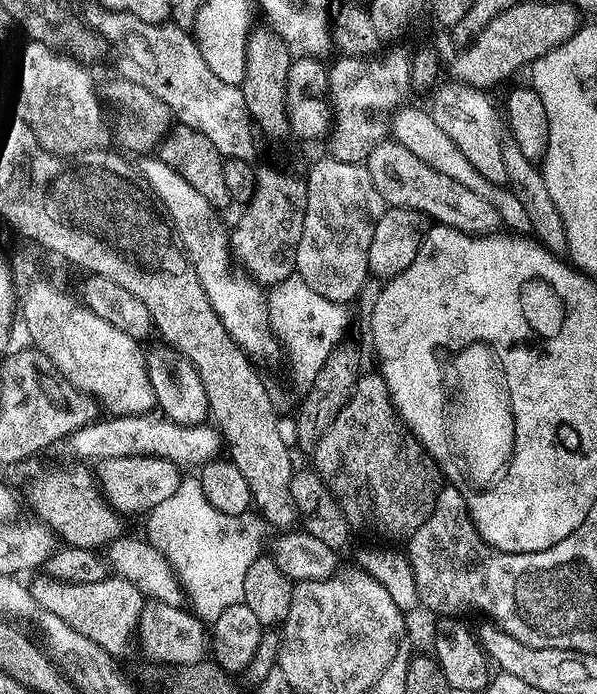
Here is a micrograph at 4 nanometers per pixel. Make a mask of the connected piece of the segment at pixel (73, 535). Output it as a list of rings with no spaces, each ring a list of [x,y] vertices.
[[[78,462],[69,472],[48,472],[37,482],[32,488],[32,508],[65,545],[75,548],[103,549],[126,530],[123,515],[109,506],[91,469]]]

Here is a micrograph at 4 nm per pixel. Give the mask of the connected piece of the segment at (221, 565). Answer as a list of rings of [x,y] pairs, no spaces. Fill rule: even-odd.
[[[181,479],[178,490],[166,502],[147,513],[146,538],[170,562],[184,588],[191,611],[199,620],[211,622],[226,606],[241,603],[246,586],[246,570],[262,554],[266,524],[259,515],[222,514],[206,502],[199,479]]]

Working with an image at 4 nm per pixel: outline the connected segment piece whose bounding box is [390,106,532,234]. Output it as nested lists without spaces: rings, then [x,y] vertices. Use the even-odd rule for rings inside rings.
[[[400,106],[392,114],[392,122],[390,125],[390,136],[395,143],[406,146],[406,149],[414,153],[428,166],[433,167],[440,174],[460,182],[467,186],[470,190],[481,197],[486,198],[494,210],[500,215],[500,224],[505,229],[513,230],[518,234],[531,233],[530,218],[526,214],[526,210],[522,206],[522,202],[518,198],[518,194],[512,192],[508,184],[495,184],[486,178],[481,171],[470,162],[470,158],[466,158],[466,154],[462,154],[462,150],[458,148],[454,142],[454,138],[450,138],[450,134],[446,134],[446,130],[442,130],[440,121],[436,119],[431,111],[428,112],[424,108],[408,108],[409,106]]]

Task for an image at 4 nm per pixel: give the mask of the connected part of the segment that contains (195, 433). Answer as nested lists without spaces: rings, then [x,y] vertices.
[[[137,414],[134,416],[112,416],[87,424],[79,428],[70,437],[70,445],[84,462],[99,462],[106,458],[130,458],[131,456],[153,456],[166,458],[174,462],[177,468],[187,470],[199,469],[221,455],[220,444],[216,441],[218,432],[215,427],[208,428],[203,424],[176,424],[173,420],[152,416],[153,414]]]

